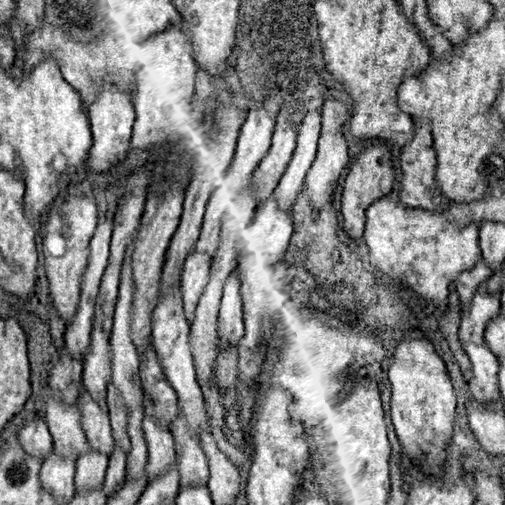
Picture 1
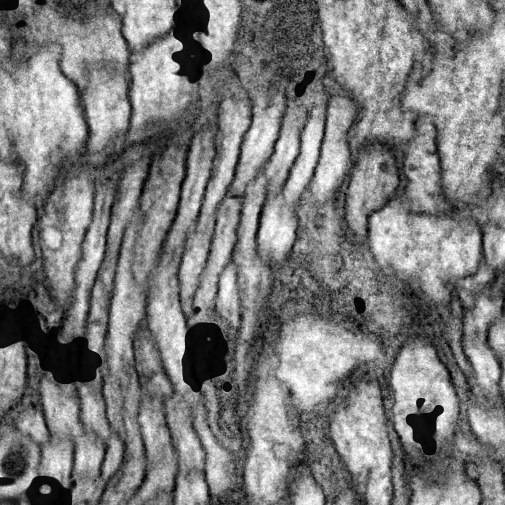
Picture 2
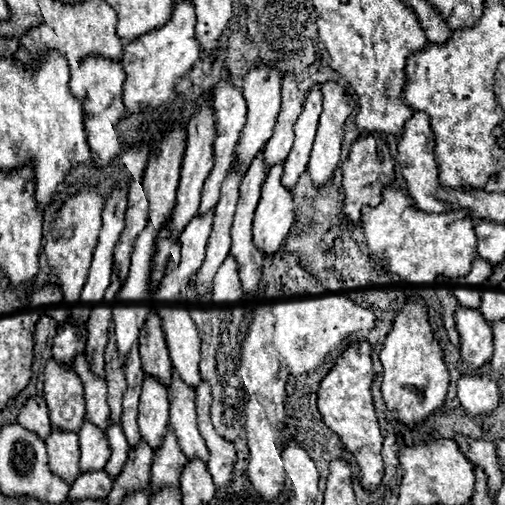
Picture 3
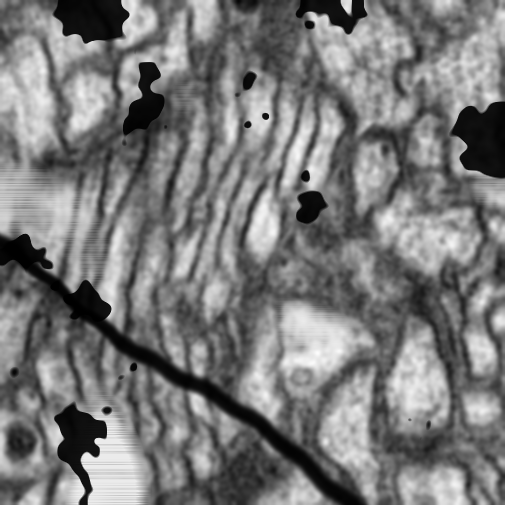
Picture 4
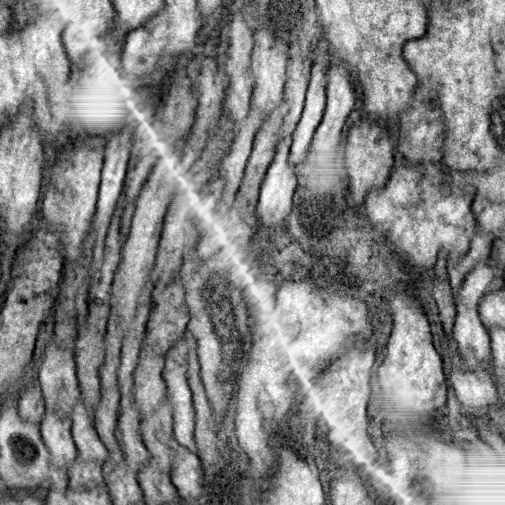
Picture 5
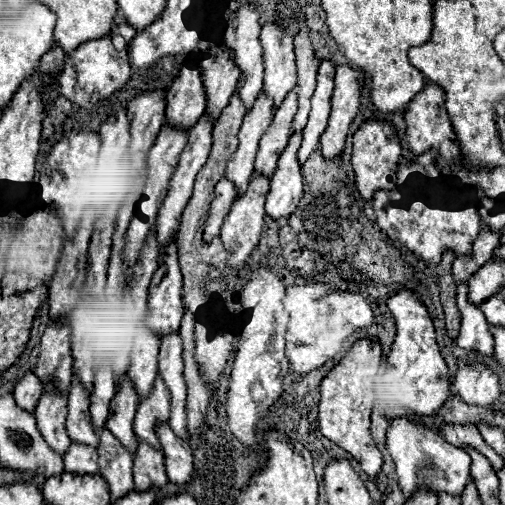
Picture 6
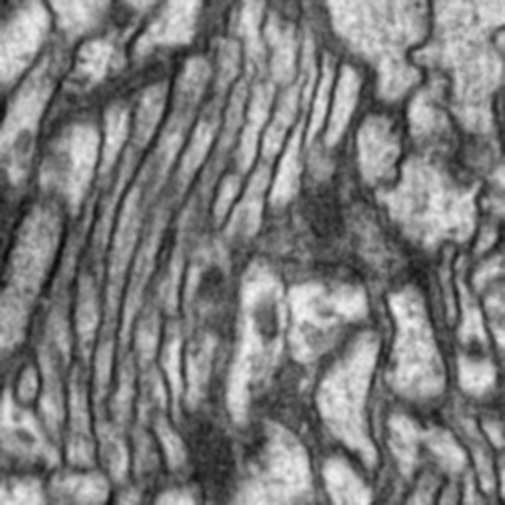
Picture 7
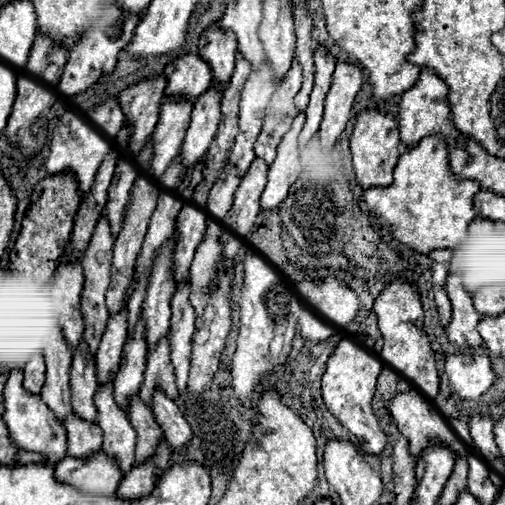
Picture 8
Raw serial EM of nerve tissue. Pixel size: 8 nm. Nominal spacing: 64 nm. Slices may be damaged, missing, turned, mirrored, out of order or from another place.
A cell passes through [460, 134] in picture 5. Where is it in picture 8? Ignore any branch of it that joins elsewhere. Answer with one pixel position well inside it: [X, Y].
[489, 98]

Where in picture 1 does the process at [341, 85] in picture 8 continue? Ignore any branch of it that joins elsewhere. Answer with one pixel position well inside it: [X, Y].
[322, 179]

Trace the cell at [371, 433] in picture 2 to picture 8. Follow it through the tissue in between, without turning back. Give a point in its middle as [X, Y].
[349, 384]

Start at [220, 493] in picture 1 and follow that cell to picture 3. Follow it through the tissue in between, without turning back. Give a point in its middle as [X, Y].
[223, 455]

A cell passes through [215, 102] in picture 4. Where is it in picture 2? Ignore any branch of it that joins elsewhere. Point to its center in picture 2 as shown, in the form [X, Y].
[234, 118]

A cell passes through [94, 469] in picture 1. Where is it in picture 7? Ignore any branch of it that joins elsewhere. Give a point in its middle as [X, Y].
[80, 418]

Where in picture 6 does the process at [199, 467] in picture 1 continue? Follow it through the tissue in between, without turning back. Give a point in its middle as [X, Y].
[171, 362]

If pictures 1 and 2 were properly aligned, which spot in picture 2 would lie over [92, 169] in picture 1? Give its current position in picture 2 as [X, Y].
[89, 162]

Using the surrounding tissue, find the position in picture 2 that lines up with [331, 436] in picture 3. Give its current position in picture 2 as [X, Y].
[338, 459]

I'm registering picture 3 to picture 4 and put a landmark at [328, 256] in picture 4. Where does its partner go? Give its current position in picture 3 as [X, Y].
[322, 249]

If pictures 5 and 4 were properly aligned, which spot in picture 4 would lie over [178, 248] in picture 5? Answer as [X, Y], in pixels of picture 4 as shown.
[154, 267]

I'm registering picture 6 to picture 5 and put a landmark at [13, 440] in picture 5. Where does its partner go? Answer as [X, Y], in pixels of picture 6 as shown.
[8, 434]

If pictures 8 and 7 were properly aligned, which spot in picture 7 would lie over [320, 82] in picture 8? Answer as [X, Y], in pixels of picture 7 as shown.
[326, 75]

